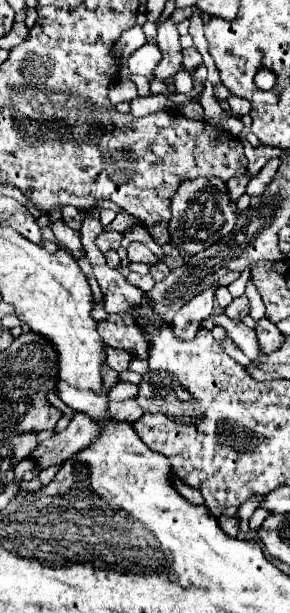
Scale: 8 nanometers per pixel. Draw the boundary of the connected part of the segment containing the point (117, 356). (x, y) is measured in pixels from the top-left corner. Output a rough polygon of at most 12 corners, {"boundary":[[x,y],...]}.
{"boundary":[[106,345],[106,361],[119,374],[129,369],[131,357],[126,351]]}

